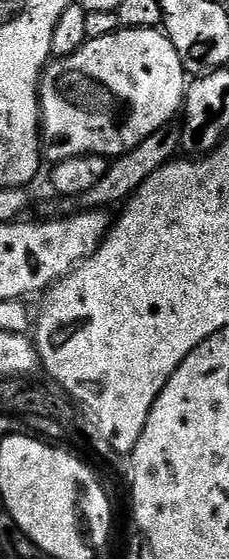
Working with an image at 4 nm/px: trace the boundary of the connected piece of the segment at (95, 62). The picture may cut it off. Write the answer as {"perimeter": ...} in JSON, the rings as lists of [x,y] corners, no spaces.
{"perimeter":[[[122,27],[116,33],[103,35],[103,39],[88,40],[83,47],[79,47],[79,51],[75,51],[75,55],[67,55],[66,57],[50,60],[45,67],[44,73],[41,74],[39,96],[41,98],[41,135],[44,156],[48,160],[50,157],[50,162],[56,163],[68,157],[87,157],[92,155],[106,159],[116,159],[123,153],[129,153],[135,147],[139,147],[139,143],[143,143],[143,139],[147,139],[147,135],[166,128],[172,122],[169,120],[173,116],[176,118],[182,112],[186,88],[187,74],[183,63],[179,59],[179,51],[175,51],[175,47],[171,47],[171,39],[166,37],[160,28],[127,29]]]}

